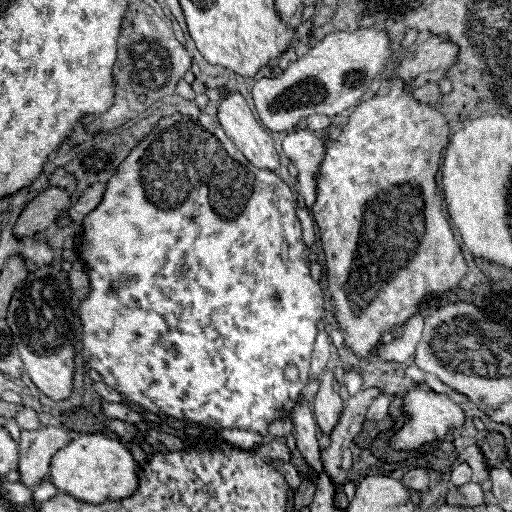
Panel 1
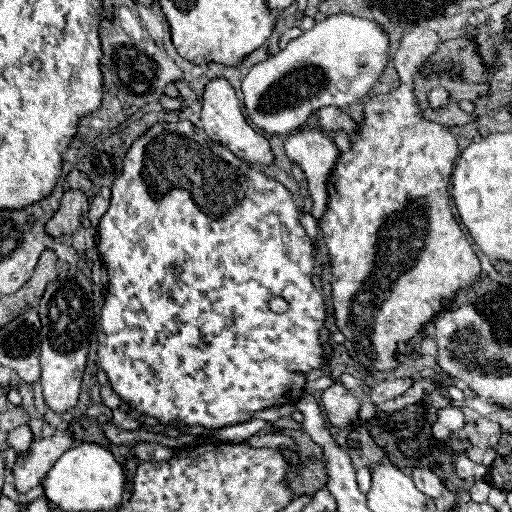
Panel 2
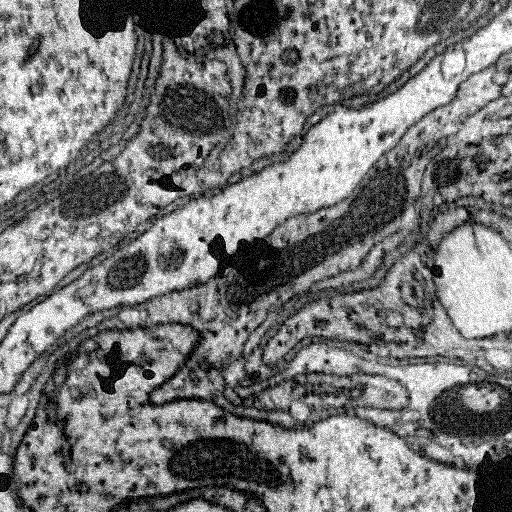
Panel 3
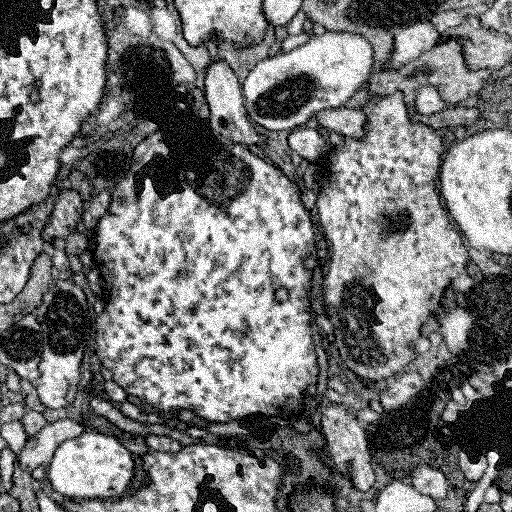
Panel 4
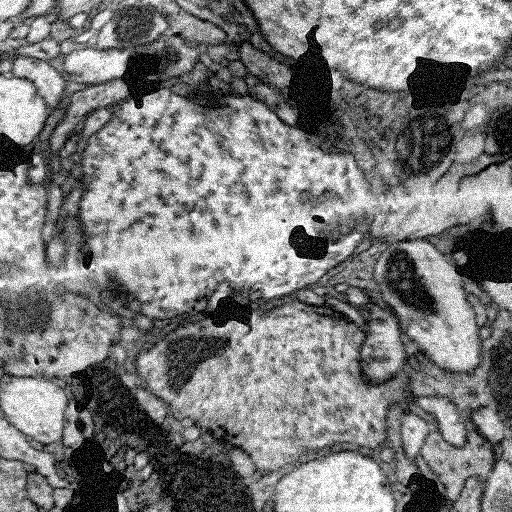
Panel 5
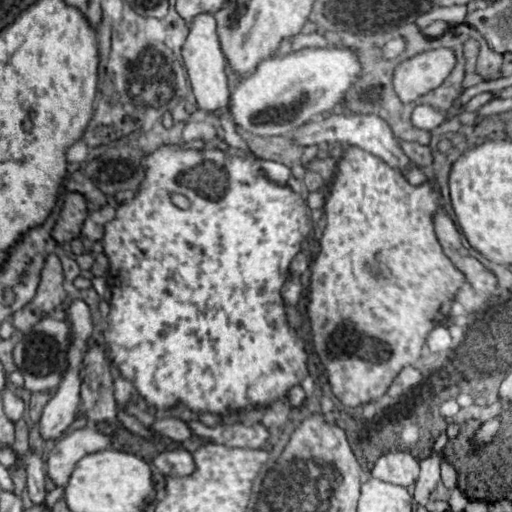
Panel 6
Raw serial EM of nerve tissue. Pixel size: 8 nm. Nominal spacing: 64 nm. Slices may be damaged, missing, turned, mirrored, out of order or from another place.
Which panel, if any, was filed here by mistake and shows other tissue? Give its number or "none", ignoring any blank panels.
3

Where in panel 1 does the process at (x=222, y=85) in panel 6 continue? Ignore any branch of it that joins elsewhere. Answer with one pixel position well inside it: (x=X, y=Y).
(x=238, y=122)

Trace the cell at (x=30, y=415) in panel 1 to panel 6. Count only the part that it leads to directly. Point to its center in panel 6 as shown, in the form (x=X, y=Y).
(x=7, y=457)

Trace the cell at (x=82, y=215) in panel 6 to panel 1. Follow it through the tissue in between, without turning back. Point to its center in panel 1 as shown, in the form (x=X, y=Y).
(x=40, y=213)

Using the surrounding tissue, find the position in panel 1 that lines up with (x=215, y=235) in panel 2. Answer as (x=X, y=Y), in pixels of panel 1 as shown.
(x=227, y=231)

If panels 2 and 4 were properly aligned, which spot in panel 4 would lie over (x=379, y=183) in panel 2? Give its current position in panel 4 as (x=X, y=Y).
(x=369, y=170)

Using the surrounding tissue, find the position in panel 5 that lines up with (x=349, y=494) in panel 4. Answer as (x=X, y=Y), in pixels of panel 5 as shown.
(x=43, y=350)

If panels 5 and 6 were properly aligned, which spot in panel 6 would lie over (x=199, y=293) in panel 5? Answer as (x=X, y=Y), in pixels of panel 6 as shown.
(x=289, y=317)

